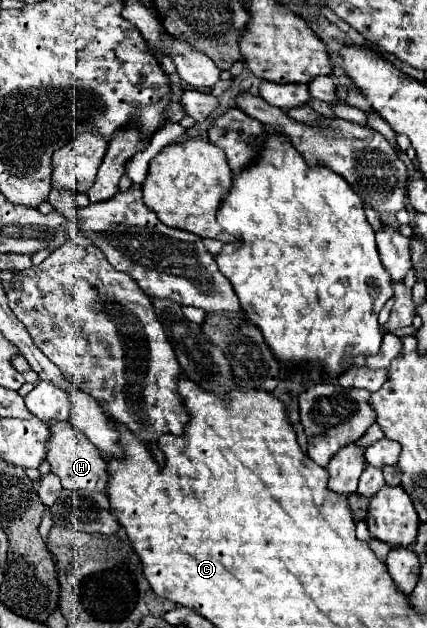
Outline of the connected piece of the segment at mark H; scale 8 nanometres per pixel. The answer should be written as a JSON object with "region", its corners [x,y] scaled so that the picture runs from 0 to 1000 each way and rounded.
{"region":[[[122,669],[112,672],[117,697],[112,697],[112,726],[108,732],[122,742],[122,752],[145,764],[145,774],[159,780],[220,780],[220,783],[244,783],[253,771],[253,755],[248,755],[248,732],[239,723],[215,710],[215,704],[178,682],[169,682],[164,669],[141,672]]]}

